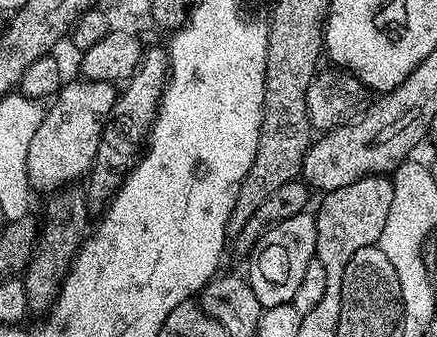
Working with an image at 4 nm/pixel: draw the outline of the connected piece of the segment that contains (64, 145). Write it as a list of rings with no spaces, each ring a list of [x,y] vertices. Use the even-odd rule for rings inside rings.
[[[76,80],[77,82],[66,81],[61,89],[57,91],[52,99],[49,111],[45,119],[35,126],[35,136],[31,139],[31,148],[27,148],[26,174],[29,177],[30,187],[34,191],[45,190],[52,192],[76,183],[88,175],[93,167],[93,161],[97,155],[97,149],[101,143],[101,133],[105,127],[105,121],[113,112],[113,105],[118,96],[112,82],[91,82],[88,80]]]

